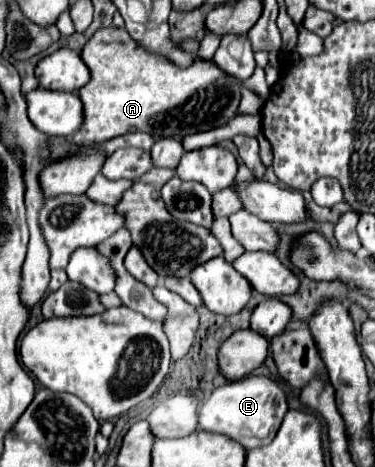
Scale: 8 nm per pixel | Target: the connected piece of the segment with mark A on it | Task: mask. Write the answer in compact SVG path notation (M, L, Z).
M125 28L97 30L81 52L91 70L91 80L79 90L85 122L73 142L105 142L137 130L157 136L187 136L227 124L237 116L241 82L225 74L217 64L199 58L197 52L199 40L191 40L193 64L181 68L167 56L143 48Z

